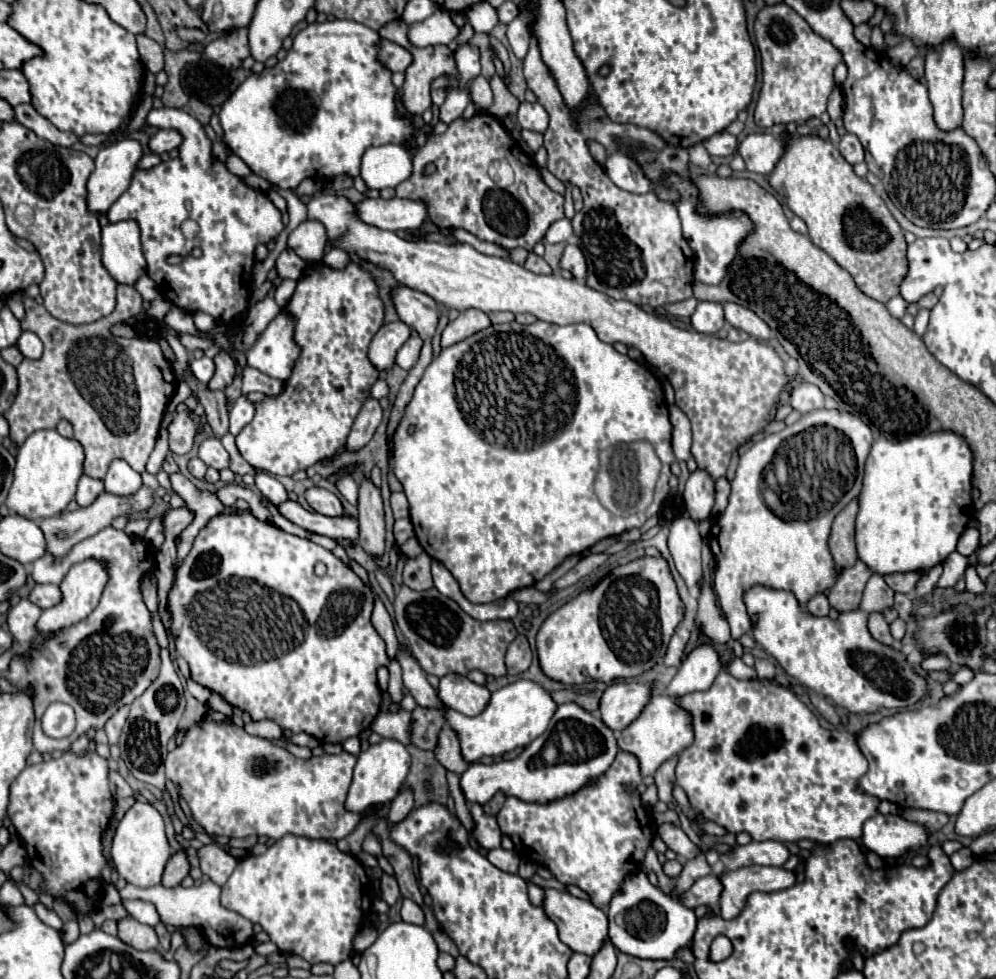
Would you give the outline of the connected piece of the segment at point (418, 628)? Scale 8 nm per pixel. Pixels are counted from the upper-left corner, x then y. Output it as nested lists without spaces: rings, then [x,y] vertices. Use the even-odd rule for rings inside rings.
[[[401,586],[401,592],[395,596],[395,620],[407,638],[415,660],[427,674],[445,676],[449,672],[467,674],[477,668],[487,676],[505,676],[505,652],[507,646],[515,640],[517,630],[513,622],[479,622],[465,614],[457,602],[445,598],[435,588],[427,592],[415,592],[407,586]]]

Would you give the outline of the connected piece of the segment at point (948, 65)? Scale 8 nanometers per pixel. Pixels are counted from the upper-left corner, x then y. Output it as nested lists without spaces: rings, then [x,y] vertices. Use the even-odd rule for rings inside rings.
[[[953,40],[941,42],[941,46],[933,46],[933,50],[925,54],[925,80],[929,88],[929,98],[935,110],[935,122],[945,132],[961,126],[961,118],[963,118],[963,108],[961,108],[963,74],[961,70],[963,70],[963,54],[957,42]]]

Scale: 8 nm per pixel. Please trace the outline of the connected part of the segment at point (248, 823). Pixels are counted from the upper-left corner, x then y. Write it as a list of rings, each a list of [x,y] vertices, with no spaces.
[[[203,720],[187,730],[185,740],[175,748],[165,760],[165,774],[173,784],[179,784],[181,796],[187,802],[193,820],[209,836],[269,836],[283,838],[285,834],[305,836],[305,838],[325,838],[341,840],[363,818],[363,814],[353,814],[345,810],[345,796],[351,784],[351,774],[355,766],[355,756],[341,752],[337,756],[323,754],[309,760],[295,758],[283,746],[271,744],[259,736],[247,734],[239,726],[217,724]]]

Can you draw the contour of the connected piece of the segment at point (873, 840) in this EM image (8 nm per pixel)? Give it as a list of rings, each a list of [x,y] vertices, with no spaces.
[[[877,814],[863,824],[863,846],[883,858],[901,856],[907,850],[921,848],[927,842],[927,830],[907,822],[901,816]]]

